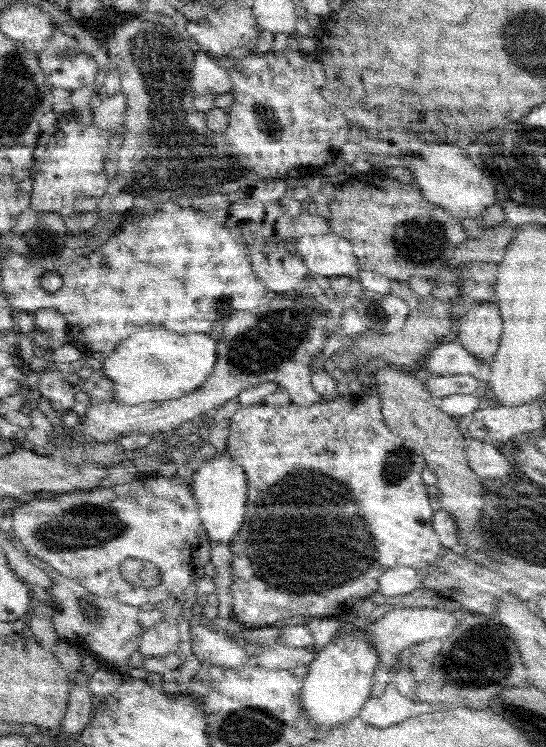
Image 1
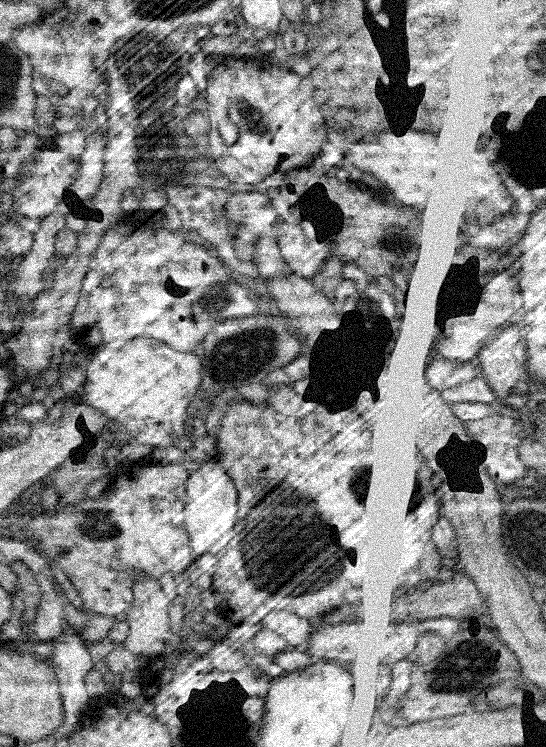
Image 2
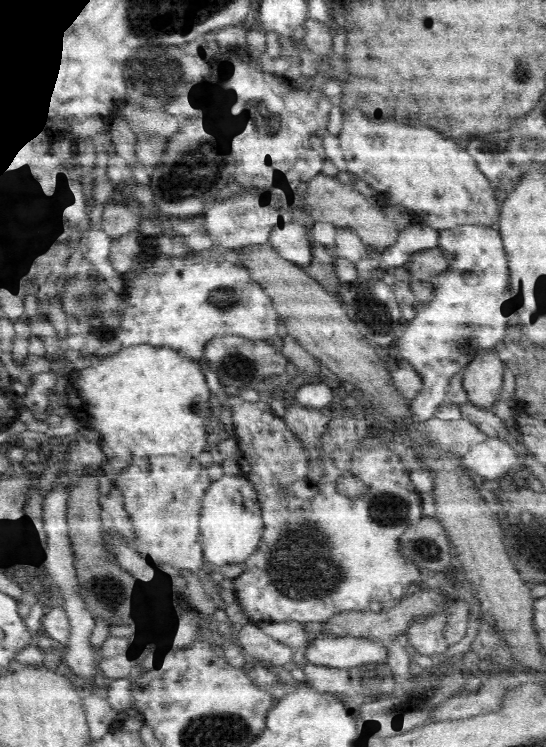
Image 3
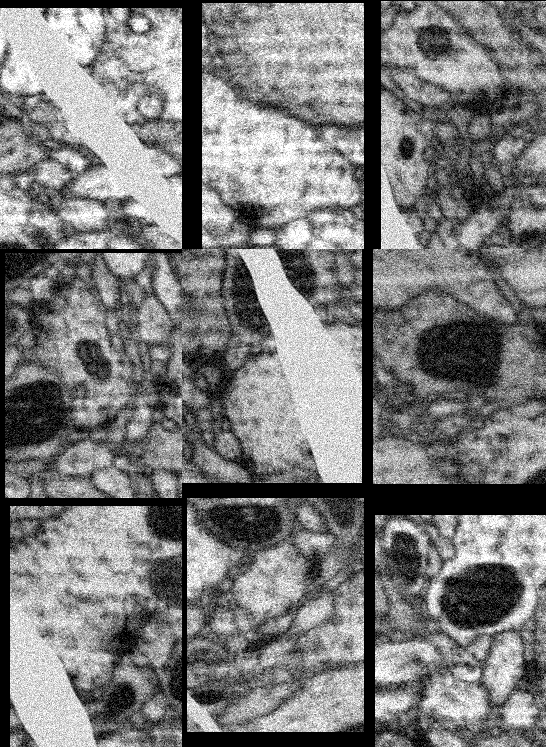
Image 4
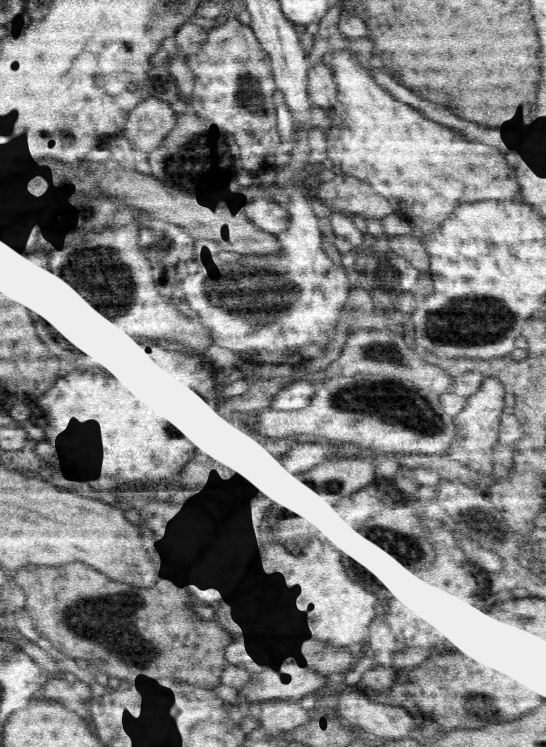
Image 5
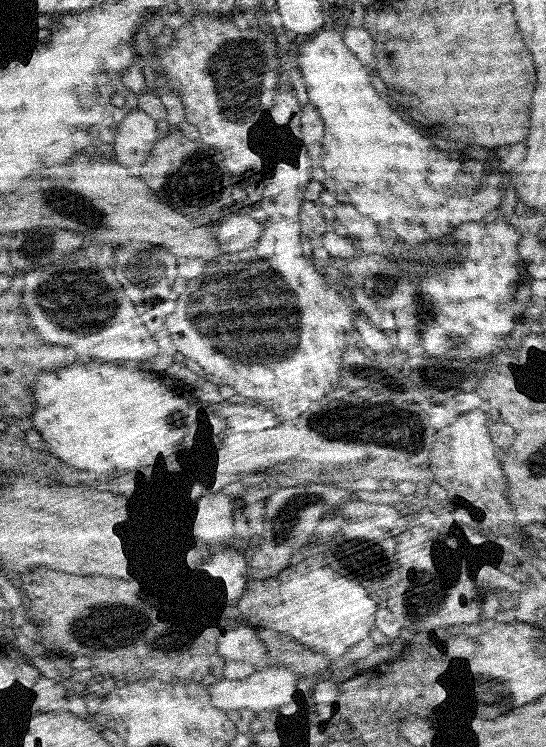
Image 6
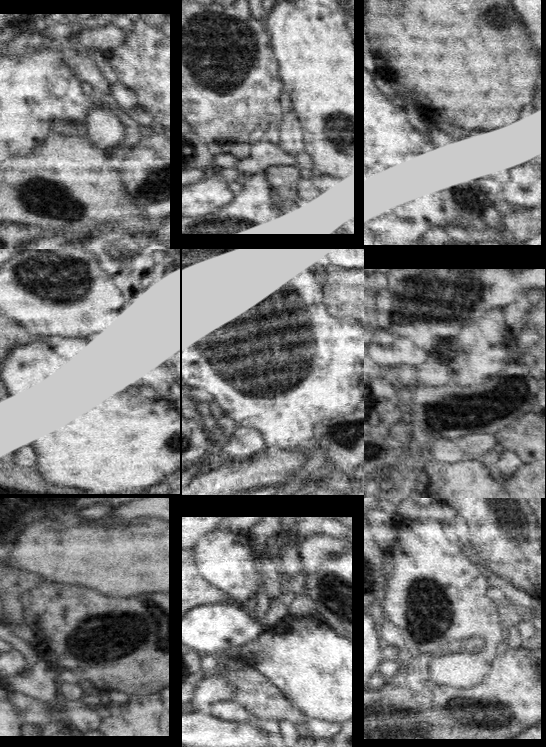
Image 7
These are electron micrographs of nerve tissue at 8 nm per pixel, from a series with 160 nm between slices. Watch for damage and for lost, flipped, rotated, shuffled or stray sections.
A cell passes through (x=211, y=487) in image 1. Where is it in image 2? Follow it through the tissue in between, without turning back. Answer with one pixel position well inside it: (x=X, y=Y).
(x=212, y=501)

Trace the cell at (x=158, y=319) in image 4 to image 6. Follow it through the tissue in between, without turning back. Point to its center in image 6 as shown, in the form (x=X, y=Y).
(x=313, y=126)

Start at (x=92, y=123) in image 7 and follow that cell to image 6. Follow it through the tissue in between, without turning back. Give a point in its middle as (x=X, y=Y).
(x=138, y=134)

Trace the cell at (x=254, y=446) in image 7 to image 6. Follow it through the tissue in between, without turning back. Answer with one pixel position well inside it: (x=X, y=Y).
(x=241, y=419)

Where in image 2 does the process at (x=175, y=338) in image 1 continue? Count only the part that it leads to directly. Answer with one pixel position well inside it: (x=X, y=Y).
(x=145, y=386)

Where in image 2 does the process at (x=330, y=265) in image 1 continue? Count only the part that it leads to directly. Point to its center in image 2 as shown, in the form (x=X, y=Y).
(x=304, y=255)

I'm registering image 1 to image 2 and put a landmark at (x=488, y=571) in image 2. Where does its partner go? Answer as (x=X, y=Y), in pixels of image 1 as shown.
(x=484, y=570)

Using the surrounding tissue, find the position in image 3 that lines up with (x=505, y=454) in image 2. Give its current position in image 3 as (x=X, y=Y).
(x=490, y=452)

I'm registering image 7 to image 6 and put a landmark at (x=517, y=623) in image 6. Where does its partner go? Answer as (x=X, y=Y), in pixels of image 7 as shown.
(x=526, y=642)

